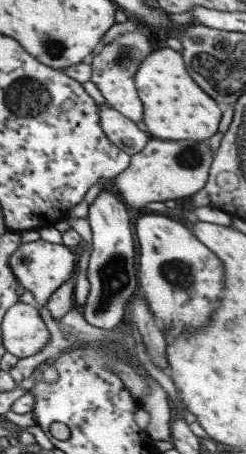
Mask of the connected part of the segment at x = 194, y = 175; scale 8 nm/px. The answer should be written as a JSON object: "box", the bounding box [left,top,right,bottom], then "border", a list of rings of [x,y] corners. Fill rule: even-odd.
{"box":[110,138,212,208],"border":[[[149,138],[140,152],[130,155],[129,165],[116,177],[110,180],[119,197],[127,208],[140,208],[150,202],[164,202],[164,200],[182,199],[191,196],[203,188],[206,182],[212,150],[208,148],[208,140],[190,142],[190,140],[158,140]]]}

